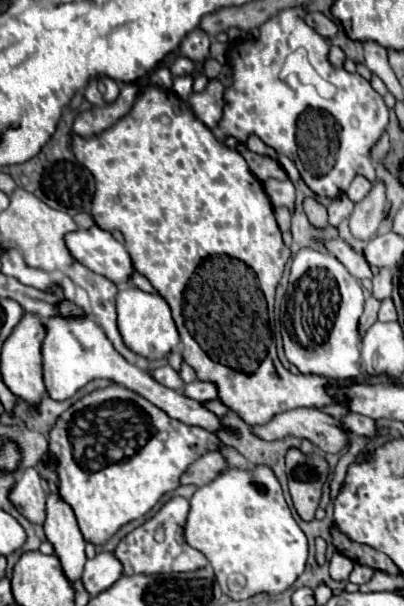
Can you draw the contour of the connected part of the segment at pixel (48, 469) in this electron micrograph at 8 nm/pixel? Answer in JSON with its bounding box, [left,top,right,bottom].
[38,461,86,581]

